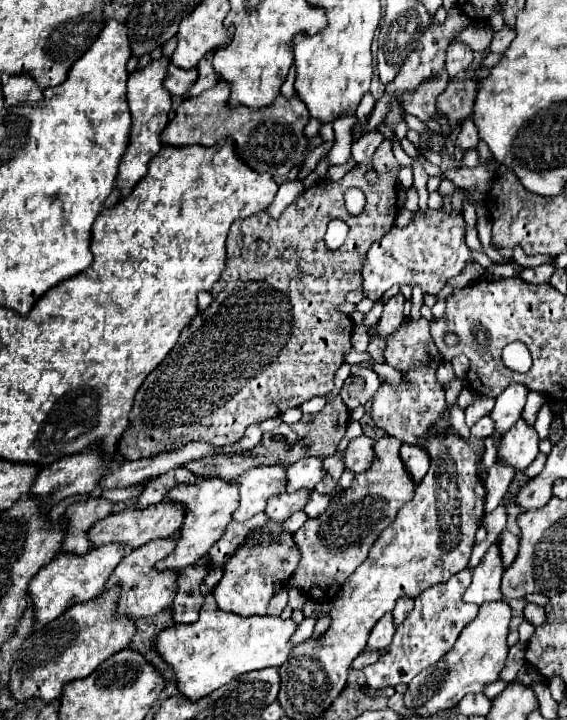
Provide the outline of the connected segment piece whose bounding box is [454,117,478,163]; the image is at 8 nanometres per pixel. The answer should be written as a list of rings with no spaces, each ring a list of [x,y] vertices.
[[[466,117],[466,121],[462,121],[462,129],[458,133],[458,139],[456,139],[456,163],[462,159],[462,153],[466,149],[474,149],[478,145],[478,129],[474,125],[474,119],[472,117]]]

